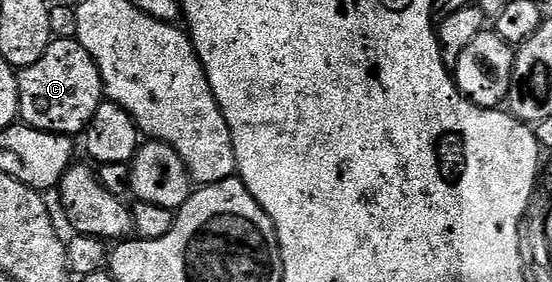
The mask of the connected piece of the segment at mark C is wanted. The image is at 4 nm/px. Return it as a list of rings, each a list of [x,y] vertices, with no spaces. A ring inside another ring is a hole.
[[[56,38],[49,44],[46,54],[38,58],[18,76],[20,82],[20,115],[23,123],[38,130],[57,132],[73,138],[87,133],[88,124],[100,104],[106,99],[104,78],[95,58],[86,46],[75,38]]]

